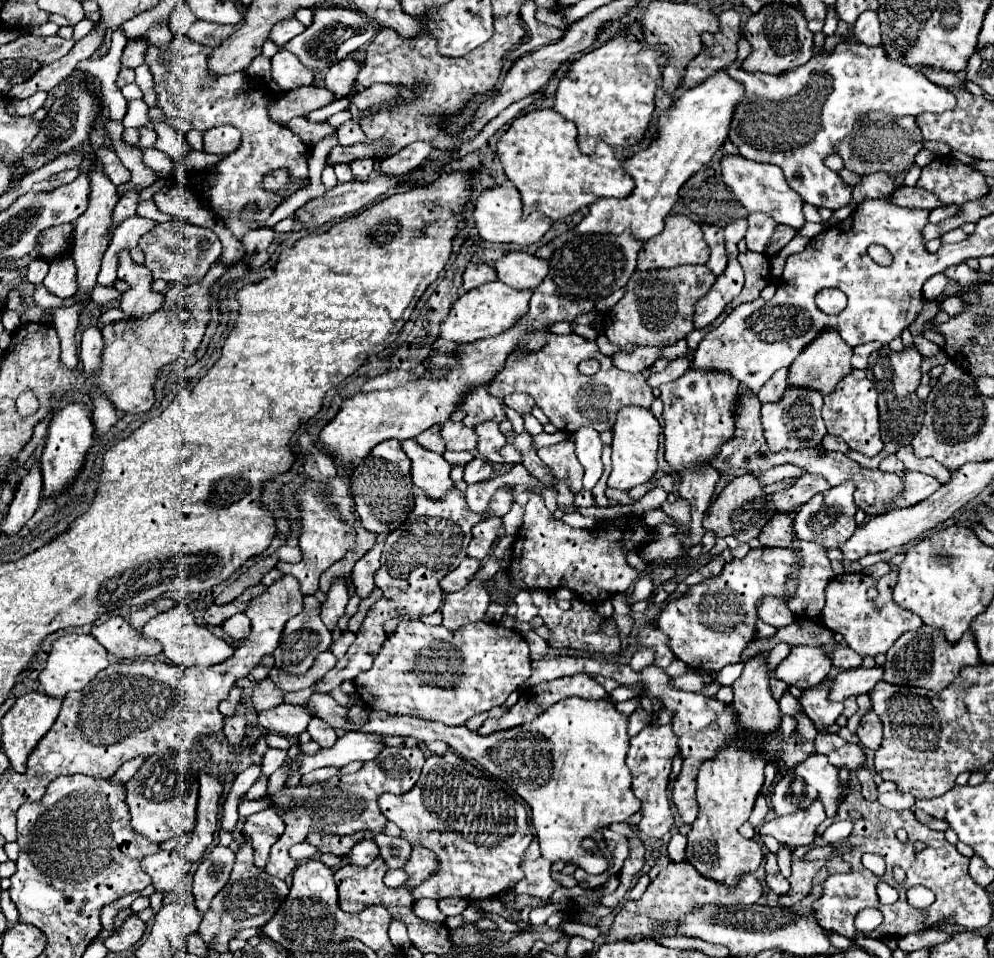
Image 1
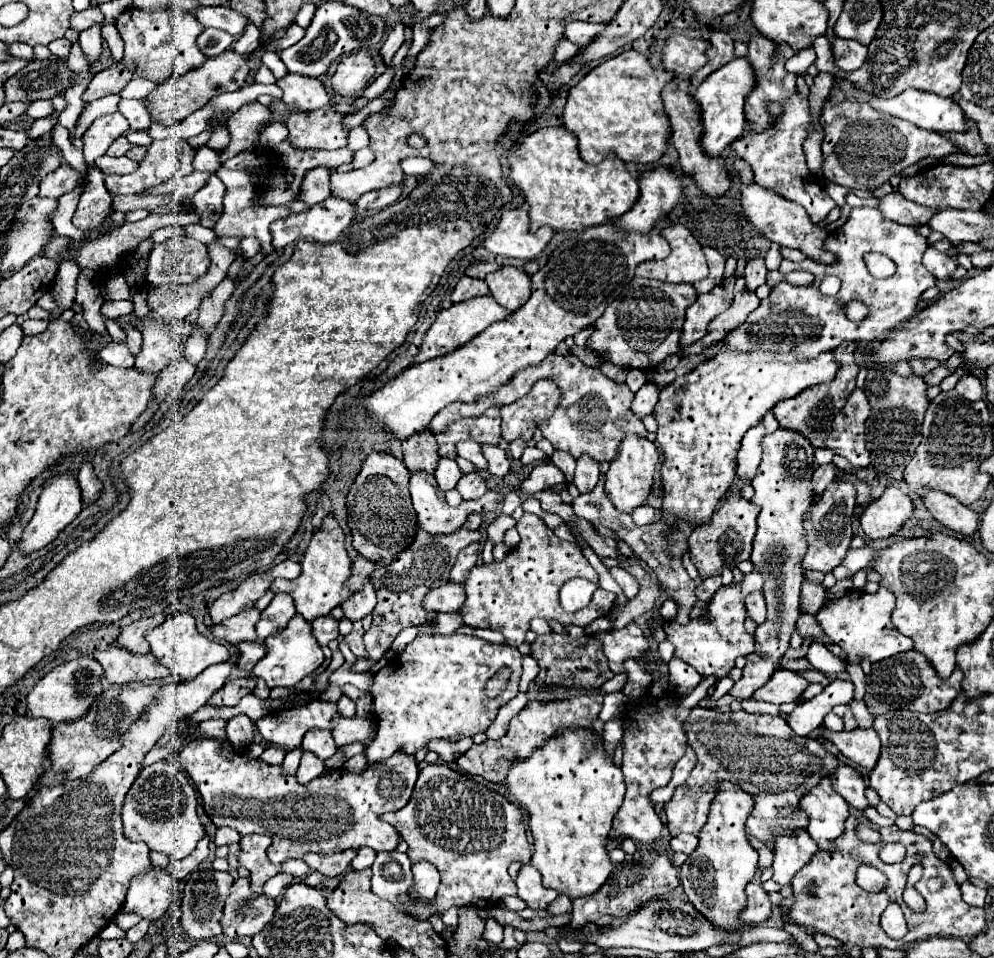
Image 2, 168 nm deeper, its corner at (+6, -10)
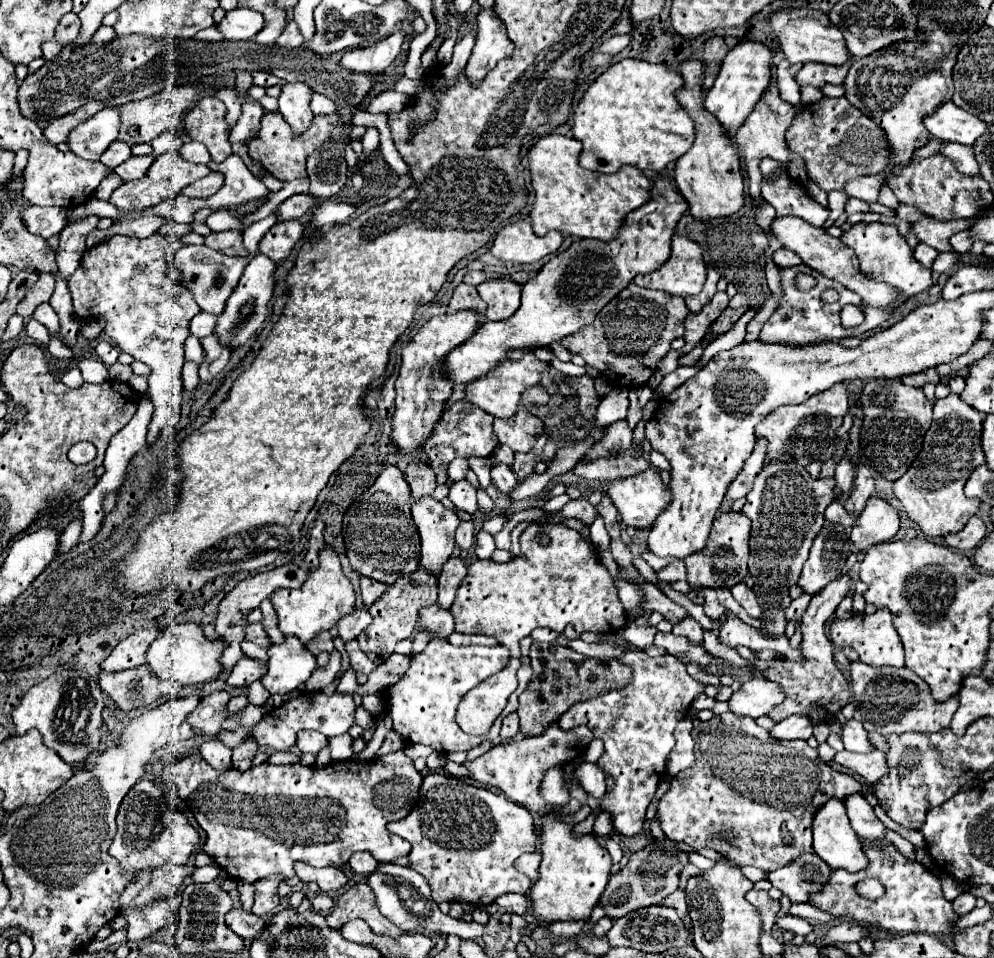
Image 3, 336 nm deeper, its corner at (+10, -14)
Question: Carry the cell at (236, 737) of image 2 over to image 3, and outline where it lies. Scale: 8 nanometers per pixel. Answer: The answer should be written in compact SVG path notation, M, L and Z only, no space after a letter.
M252 738L244 740L242 746L234 748L234 754L232 754L232 764L234 764L234 768L240 770L240 772L250 770L250 768L252 768L252 758L256 756L256 752L258 752L258 744L256 744Z

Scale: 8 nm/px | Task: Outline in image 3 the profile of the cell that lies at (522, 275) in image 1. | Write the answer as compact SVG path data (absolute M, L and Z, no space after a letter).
M508 278L482 282L478 286L478 294L488 304L486 318L488 320L510 318L520 306L520 290L522 290L522 286Z

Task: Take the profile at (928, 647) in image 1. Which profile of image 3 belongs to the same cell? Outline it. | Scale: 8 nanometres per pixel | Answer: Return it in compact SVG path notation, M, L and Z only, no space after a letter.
M862 662L850 664L850 682L854 690L854 718L862 722L864 730L888 734L904 732L940 732L950 726L950 720L958 708L958 696L952 696L946 702L934 702L930 688L920 680L912 670L904 668L872 668Z

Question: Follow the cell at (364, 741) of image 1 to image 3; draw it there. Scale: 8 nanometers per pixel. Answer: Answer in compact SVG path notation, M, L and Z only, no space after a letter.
M430 640L426 650L412 660L410 670L404 674L404 678L386 690L386 698L390 702L388 712L394 720L392 730L396 734L400 734L402 740L406 740L408 744L432 746L436 752L452 752L452 750L468 752L470 748L478 746L484 740L494 742L500 734L502 718L516 712L518 696L528 688L528 684L532 680L533 670L530 664L522 664L518 669L516 692L510 696L508 706L504 708L502 716L494 722L494 726L490 728L488 734L470 736L470 734L462 732L460 726L456 724L454 716L456 716L456 706L458 706L460 698L472 686L486 680L490 674L500 672L508 664L508 660L510 660L510 652L504 646L494 646L494 648L488 648L488 646L452 646L448 640Z

